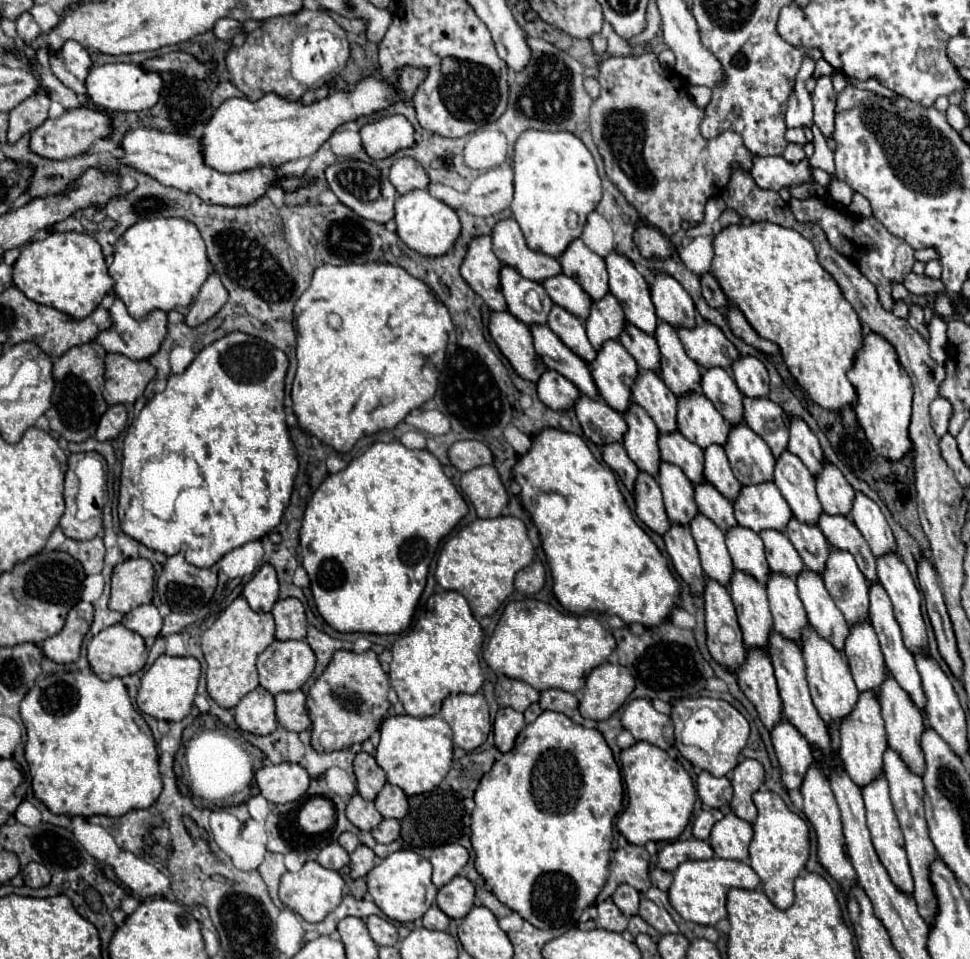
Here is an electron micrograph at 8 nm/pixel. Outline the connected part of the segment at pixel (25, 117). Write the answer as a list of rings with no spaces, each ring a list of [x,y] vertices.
[[[35,94],[27,100],[23,100],[19,106],[15,106],[9,112],[9,130],[7,130],[7,142],[15,144],[23,134],[33,132],[37,126],[41,126],[47,120],[49,110],[49,98],[47,94]]]

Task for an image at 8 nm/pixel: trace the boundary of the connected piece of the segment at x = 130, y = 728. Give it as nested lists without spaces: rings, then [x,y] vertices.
[[[59,672],[59,674],[45,674],[39,676],[35,686],[29,690],[29,694],[21,702],[21,720],[27,730],[27,742],[25,742],[25,760],[29,764],[29,774],[33,778],[33,792],[35,798],[41,800],[53,814],[65,814],[65,816],[83,816],[89,818],[93,814],[103,814],[103,816],[123,816],[129,810],[135,808],[149,808],[161,794],[163,784],[159,778],[159,764],[157,764],[157,748],[155,740],[148,724],[142,715],[133,708],[129,694],[121,682],[121,678],[111,678],[107,682],[99,680],[93,672],[91,674],[81,674],[81,672]]]

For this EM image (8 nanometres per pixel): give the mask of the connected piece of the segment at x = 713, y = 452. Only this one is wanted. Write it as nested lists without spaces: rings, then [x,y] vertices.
[[[713,444],[705,448],[705,472],[703,474],[705,474],[705,480],[713,484],[729,502],[735,502],[735,498],[739,496],[741,484],[733,476],[725,450],[721,446]]]

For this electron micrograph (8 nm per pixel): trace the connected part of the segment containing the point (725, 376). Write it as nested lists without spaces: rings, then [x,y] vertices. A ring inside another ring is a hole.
[[[705,370],[701,376],[701,388],[731,426],[735,426],[735,422],[743,422],[743,394],[727,370]]]

